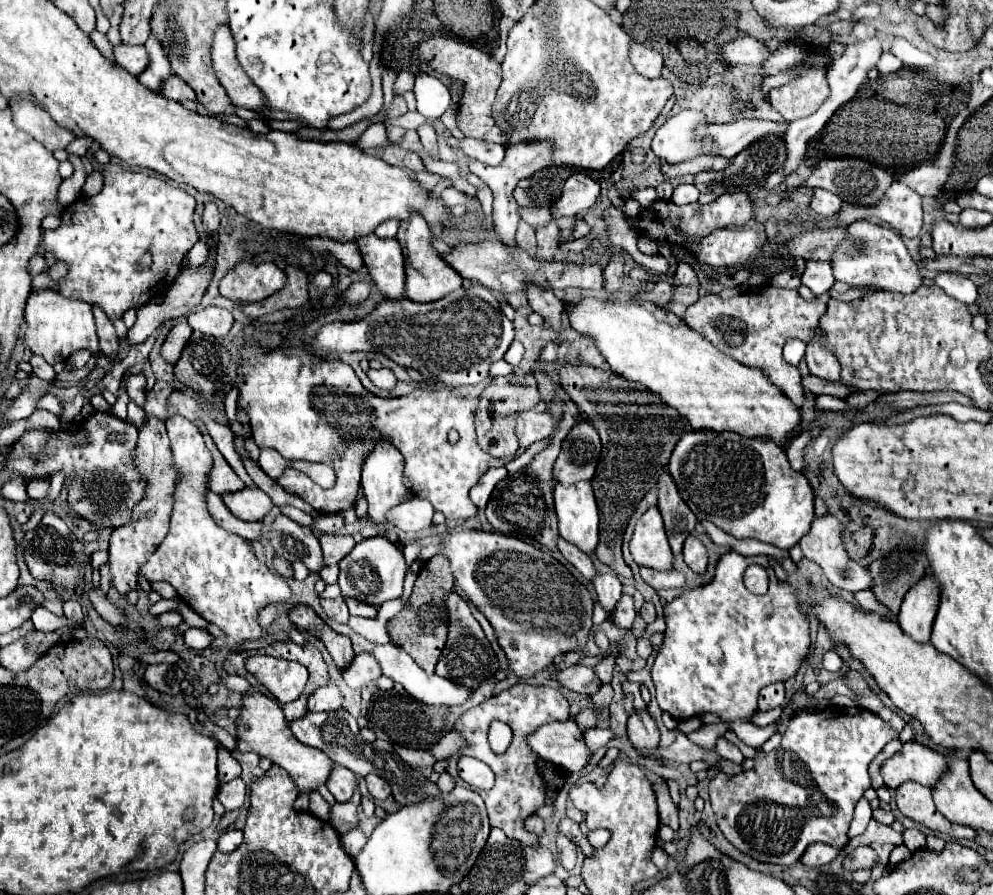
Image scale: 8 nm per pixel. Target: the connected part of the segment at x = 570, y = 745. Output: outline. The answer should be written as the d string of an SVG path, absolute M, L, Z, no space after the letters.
M575 721L547 723L527 737L527 745L541 759L567 771L581 771L591 759Z

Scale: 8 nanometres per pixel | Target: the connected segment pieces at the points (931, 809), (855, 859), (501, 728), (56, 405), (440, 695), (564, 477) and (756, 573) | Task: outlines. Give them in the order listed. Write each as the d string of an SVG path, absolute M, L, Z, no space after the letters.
M911 781L899 785L899 789L895 791L895 801L897 801L899 811L905 817L909 817L909 819L933 829L933 831L945 833L945 835L949 835L953 839L975 839L973 829L967 829L963 825L955 825L955 823L947 821L937 811L931 789L925 787L925 785L911 783Z
M859 845L855 847L843 861L843 867L849 869L849 871L855 871L855 869L871 869L877 865L877 855L871 847L867 845Z
M493 721L493 723L491 723L491 729L489 729L491 749L493 749L495 753L503 753L503 751L507 749L509 741L511 741L511 729L509 729L505 723L501 723L501 721L497 721L497 723Z
M43 395L41 401L39 401L39 409L47 409L47 411L51 411L55 415L61 415L65 411L61 401L55 395Z
M397 643L375 645L375 647L373 647L371 651L367 651L367 653L371 653L371 655L379 661L381 673L383 673L385 677L393 679L395 683L401 683L403 689L405 689L411 697L415 697L417 701L421 701L421 703L425 703L425 705L449 705L449 707L453 707L453 705L465 703L467 697L471 695L467 689L457 687L457 685L453 685L451 681L447 681L447 679L443 679L443 677L439 677L439 675L435 675L435 673L433 673L433 675L425 673L425 671L413 661L413 657L411 657L409 653L405 653L405 649L399 647Z
M581 423L569 431L553 467L553 479L561 485L589 481L595 473L601 441L591 423Z
M759 565L747 567L747 571L745 571L745 587L749 591L765 593L767 585L769 585L769 581L767 581L767 573L763 571L763 567L759 567Z

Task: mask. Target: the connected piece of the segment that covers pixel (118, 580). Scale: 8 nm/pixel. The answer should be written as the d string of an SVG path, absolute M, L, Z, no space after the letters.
M147 417L143 427L139 429L139 443L135 449L135 461L139 471L147 479L147 495L145 499L133 509L131 523L113 531L109 541L109 571L111 583L121 593L127 595L129 591L137 589L137 571L147 561L147 557L159 547L169 531L169 515L171 515L171 489L175 483L175 469L171 469L171 451L169 439L165 431L165 423L157 417Z

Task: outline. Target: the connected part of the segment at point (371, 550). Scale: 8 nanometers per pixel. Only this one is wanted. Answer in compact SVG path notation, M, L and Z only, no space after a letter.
M377 535L377 537L363 539L361 543L357 543L355 549L347 557L341 559L339 569L341 569L339 587L341 587L343 597L351 597L361 603L381 607L385 601L401 597L407 565L405 565L401 549L395 543L391 543L387 537Z

